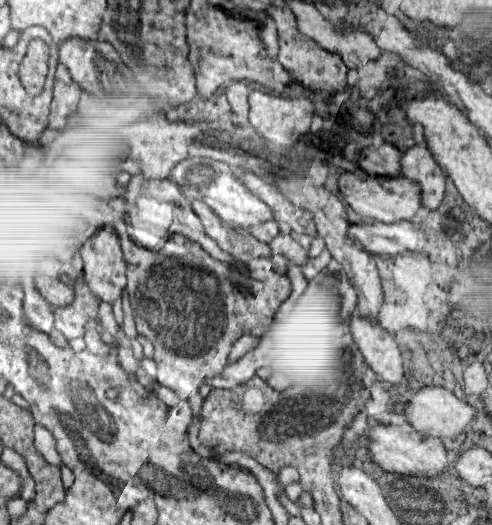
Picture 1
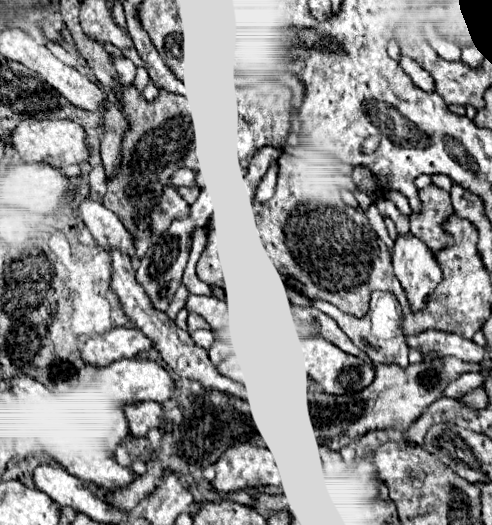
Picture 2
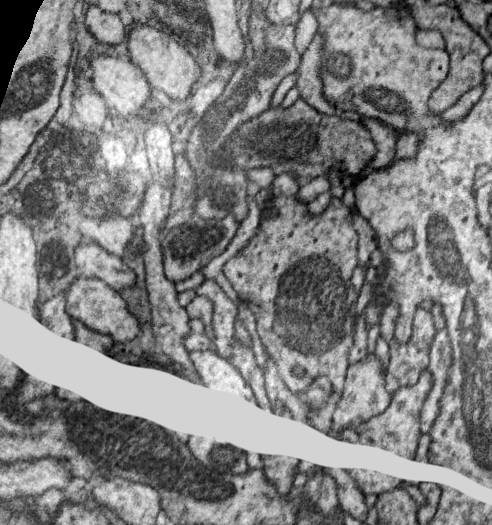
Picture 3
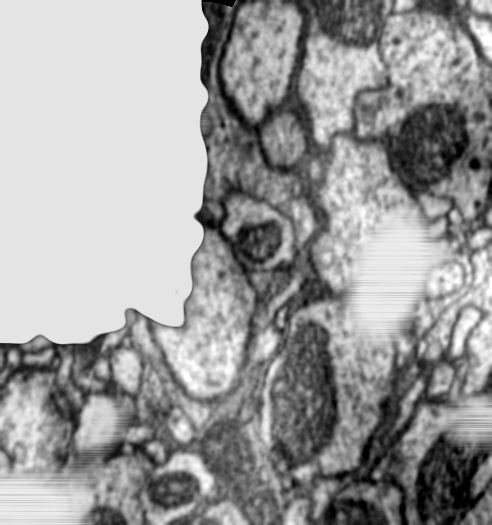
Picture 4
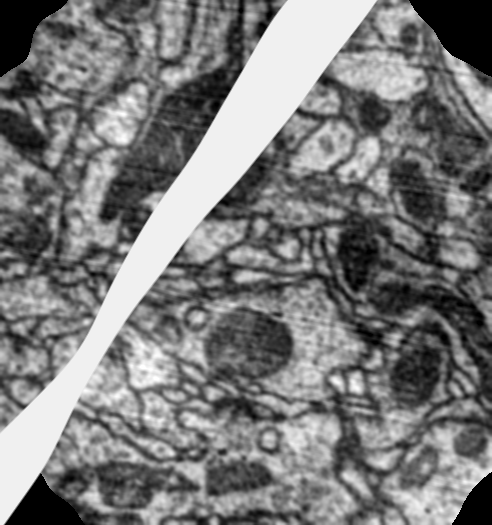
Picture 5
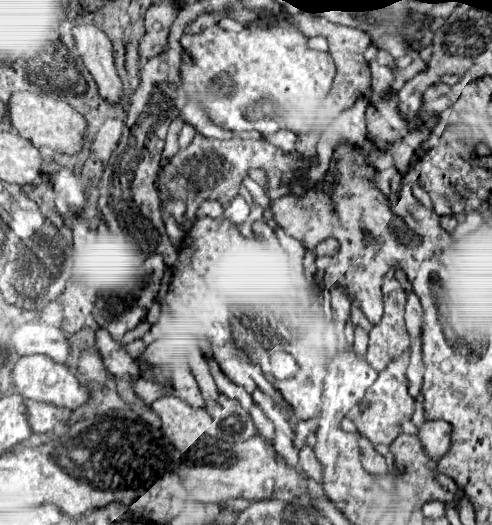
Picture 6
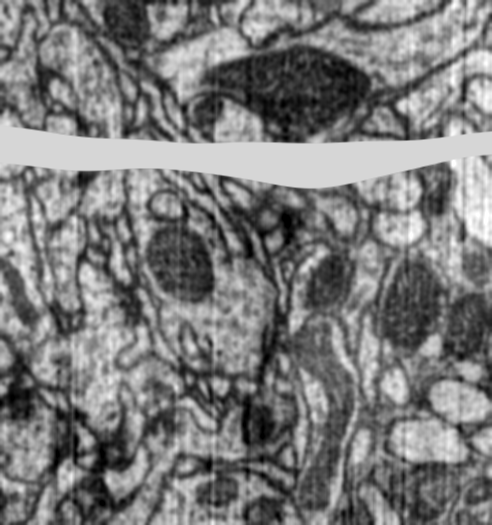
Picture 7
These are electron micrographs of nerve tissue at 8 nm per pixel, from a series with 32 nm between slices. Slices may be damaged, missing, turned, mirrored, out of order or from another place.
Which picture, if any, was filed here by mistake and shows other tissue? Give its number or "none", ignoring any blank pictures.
4

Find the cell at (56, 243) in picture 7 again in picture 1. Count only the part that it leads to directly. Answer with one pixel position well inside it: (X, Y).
(71, 320)

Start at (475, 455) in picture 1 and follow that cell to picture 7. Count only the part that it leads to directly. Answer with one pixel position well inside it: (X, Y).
(491, 441)

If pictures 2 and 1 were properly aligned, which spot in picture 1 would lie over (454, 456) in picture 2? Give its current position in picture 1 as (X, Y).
(117, 69)

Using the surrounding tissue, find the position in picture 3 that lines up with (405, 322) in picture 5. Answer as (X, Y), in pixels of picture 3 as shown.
(237, 175)

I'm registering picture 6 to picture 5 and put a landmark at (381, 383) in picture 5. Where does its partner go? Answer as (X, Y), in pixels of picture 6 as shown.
(221, 193)

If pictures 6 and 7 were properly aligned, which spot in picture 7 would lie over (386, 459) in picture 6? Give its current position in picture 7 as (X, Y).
(49, 99)

